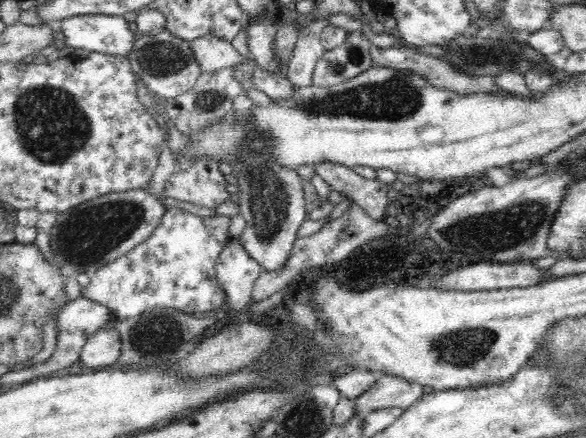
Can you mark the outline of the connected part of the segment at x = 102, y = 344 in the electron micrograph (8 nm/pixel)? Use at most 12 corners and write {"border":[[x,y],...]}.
{"border":[[101,329],[87,338],[80,360],[105,369],[122,351],[120,334]]}

